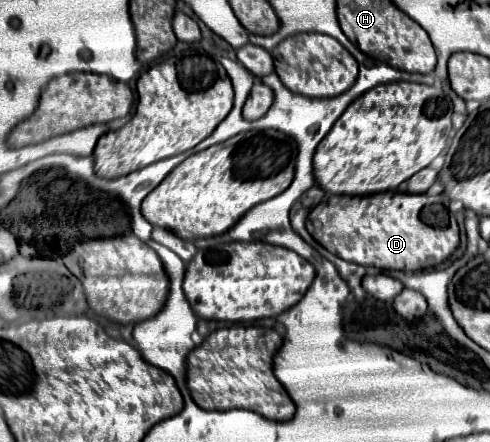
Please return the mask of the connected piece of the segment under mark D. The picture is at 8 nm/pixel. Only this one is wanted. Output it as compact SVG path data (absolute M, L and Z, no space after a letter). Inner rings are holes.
M384 191L380 195L328 195L310 211L306 229L322 247L342 257L344 261L358 263L364 267L378 267L378 269L420 271L420 269L436 267L442 261L446 261L454 253L460 241L458 229L436 229L420 219L420 213L428 203L432 203L428 195L412 195L412 193L394 195L394 191Z

